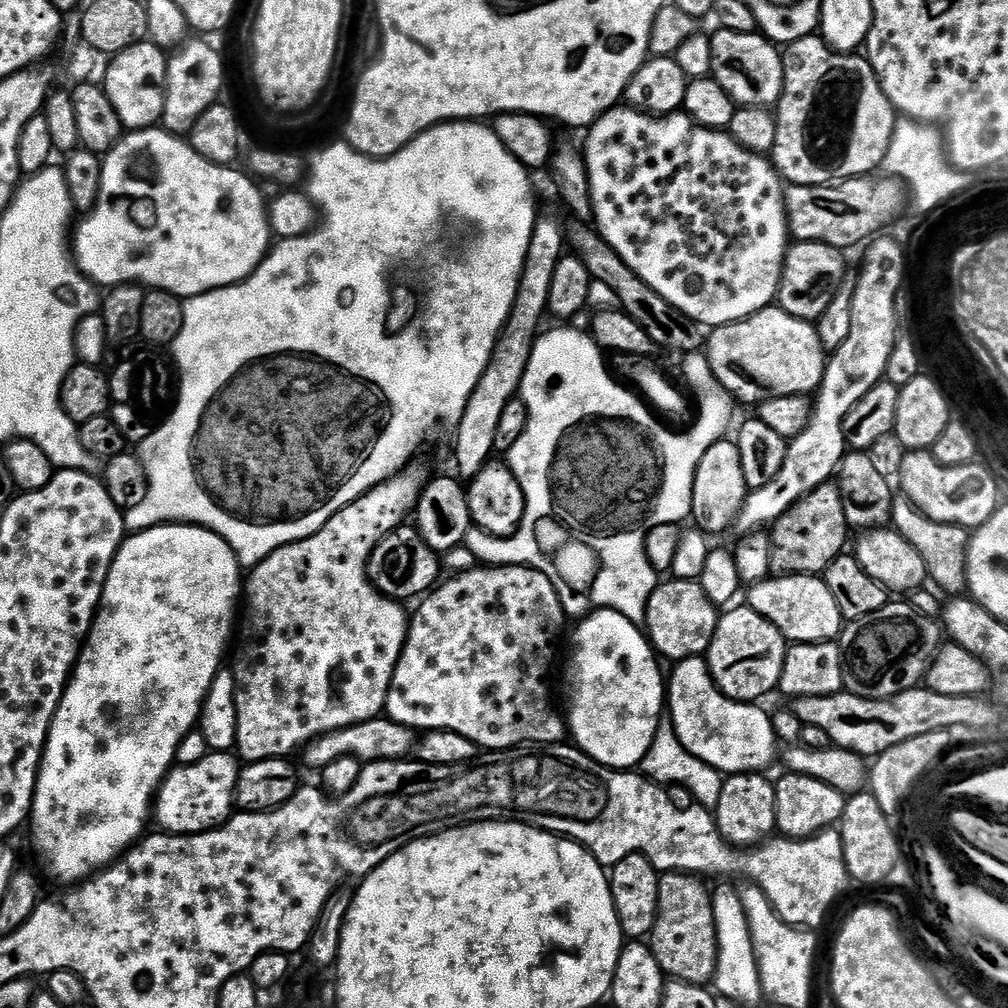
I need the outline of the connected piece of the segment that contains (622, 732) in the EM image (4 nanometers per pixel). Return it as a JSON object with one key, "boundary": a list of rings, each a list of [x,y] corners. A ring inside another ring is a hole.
{"boundary":[[[602,608],[583,617],[579,624],[580,629],[577,630],[576,637],[572,640],[572,709],[566,712],[566,724],[570,729],[570,736],[576,739],[575,747],[581,753],[603,767],[613,770],[635,769],[646,758],[656,737],[656,731],[660,729],[662,723],[660,715],[664,716],[666,712],[666,672],[660,669],[661,661],[658,659],[658,653],[653,648],[652,641],[642,631],[641,625],[635,624],[633,620],[626,618],[622,613]]]}

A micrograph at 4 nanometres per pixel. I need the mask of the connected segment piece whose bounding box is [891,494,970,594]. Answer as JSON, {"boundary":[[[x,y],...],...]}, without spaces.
{"boundary":[[[903,494],[893,499],[891,523],[895,531],[900,532],[902,538],[906,538],[906,542],[910,542],[914,550],[918,550],[918,554],[922,554],[922,562],[926,562],[928,580],[936,583],[941,588],[936,587],[941,593],[960,594],[967,589],[969,529],[961,528],[958,524],[943,524],[932,520],[923,512],[917,512],[916,507]]]}

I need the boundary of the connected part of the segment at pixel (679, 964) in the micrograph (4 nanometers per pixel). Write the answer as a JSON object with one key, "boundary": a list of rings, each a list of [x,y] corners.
{"boundary":[[[665,872],[660,878],[660,908],[650,933],[650,947],[665,977],[707,985],[719,956],[714,906],[709,885],[687,872]]]}

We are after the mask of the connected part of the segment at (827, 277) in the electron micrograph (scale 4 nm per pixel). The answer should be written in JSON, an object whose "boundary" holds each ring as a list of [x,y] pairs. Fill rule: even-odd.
{"boundary":[[[817,240],[793,243],[784,254],[784,265],[780,271],[779,307],[800,320],[819,321],[843,281],[840,279],[844,276],[844,260],[840,256],[843,256],[841,249],[820,244]]]}

